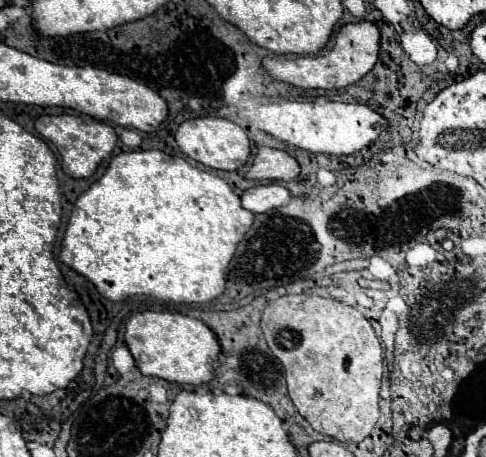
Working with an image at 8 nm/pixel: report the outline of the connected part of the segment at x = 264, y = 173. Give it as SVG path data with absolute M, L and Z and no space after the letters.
M261 146L253 160L253 166L247 172L247 178L253 180L293 180L301 172L297 160L285 150Z

